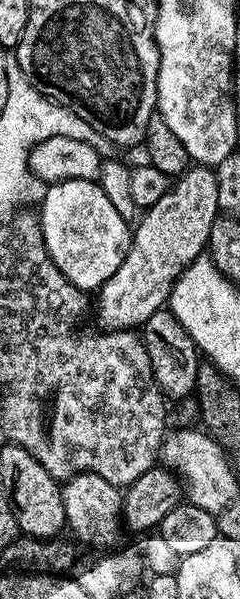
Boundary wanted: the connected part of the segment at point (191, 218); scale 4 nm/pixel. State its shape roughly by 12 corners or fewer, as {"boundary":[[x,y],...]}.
{"boundary":[[194,164],[132,230],[95,297],[102,330],[136,330],[206,252],[219,216]]}

